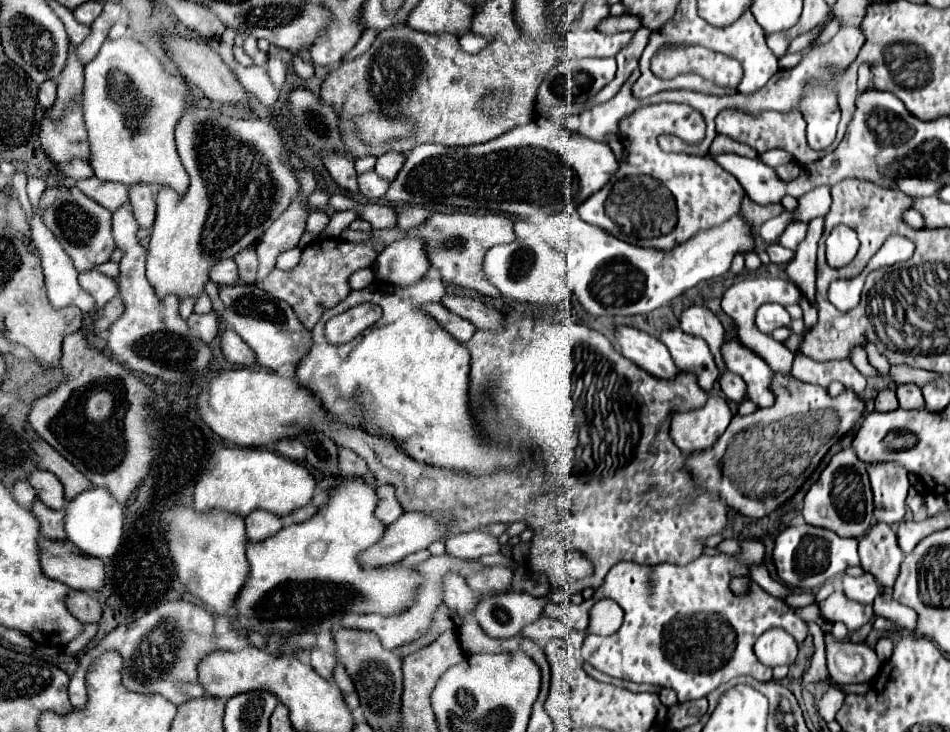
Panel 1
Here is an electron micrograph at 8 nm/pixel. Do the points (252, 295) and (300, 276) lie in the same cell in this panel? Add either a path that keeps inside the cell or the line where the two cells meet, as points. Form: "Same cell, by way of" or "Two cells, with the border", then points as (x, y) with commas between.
Two cells, with the border (257, 283), (272, 298), (287, 302), (296, 313), (298, 320), (308, 330), (312, 331)

